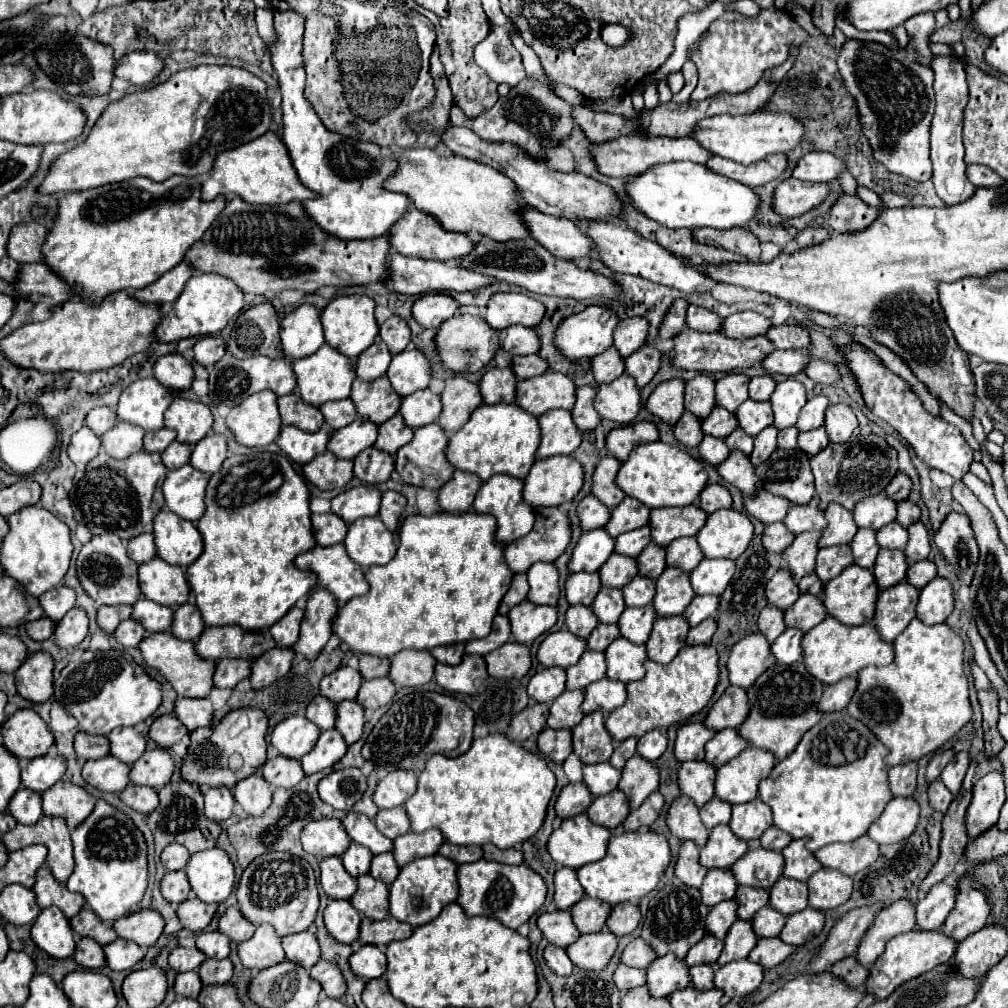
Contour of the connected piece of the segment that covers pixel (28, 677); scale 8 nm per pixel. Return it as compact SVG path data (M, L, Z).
M36 651L28 655L26 663L16 671L18 693L32 703L48 701L54 683L52 671L54 671L54 659L48 651Z

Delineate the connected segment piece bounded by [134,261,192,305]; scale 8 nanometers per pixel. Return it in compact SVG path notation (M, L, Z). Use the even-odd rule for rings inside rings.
M186 261L178 263L178 267L166 271L156 283L134 291L134 299L140 303L156 303L156 305L168 305L174 303L174 299L184 289L186 281L192 277L192 269Z

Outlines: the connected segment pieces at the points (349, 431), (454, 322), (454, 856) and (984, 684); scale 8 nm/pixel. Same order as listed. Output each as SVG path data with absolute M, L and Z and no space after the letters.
M358 417L348 427L342 427L332 433L328 451L332 451L340 459L354 459L360 451L372 447L376 437L378 427L372 421Z
M454 315L452 319L444 321L438 329L436 343L440 347L442 363L454 373L462 373L462 375L480 371L484 365L490 363L490 359L500 349L498 331L492 329L482 317L472 317L472 315Z
M448 841L442 843L442 847L440 847L438 853L446 855L448 859L452 859L456 863L468 863L468 861L472 861L472 853L470 853L468 847L456 847L454 843L448 843Z
M974 660L971 662L971 673L977 691L989 690L993 687L985 672L978 667Z

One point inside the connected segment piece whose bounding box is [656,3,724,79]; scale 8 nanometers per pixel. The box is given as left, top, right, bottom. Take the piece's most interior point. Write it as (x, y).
(690, 26)

